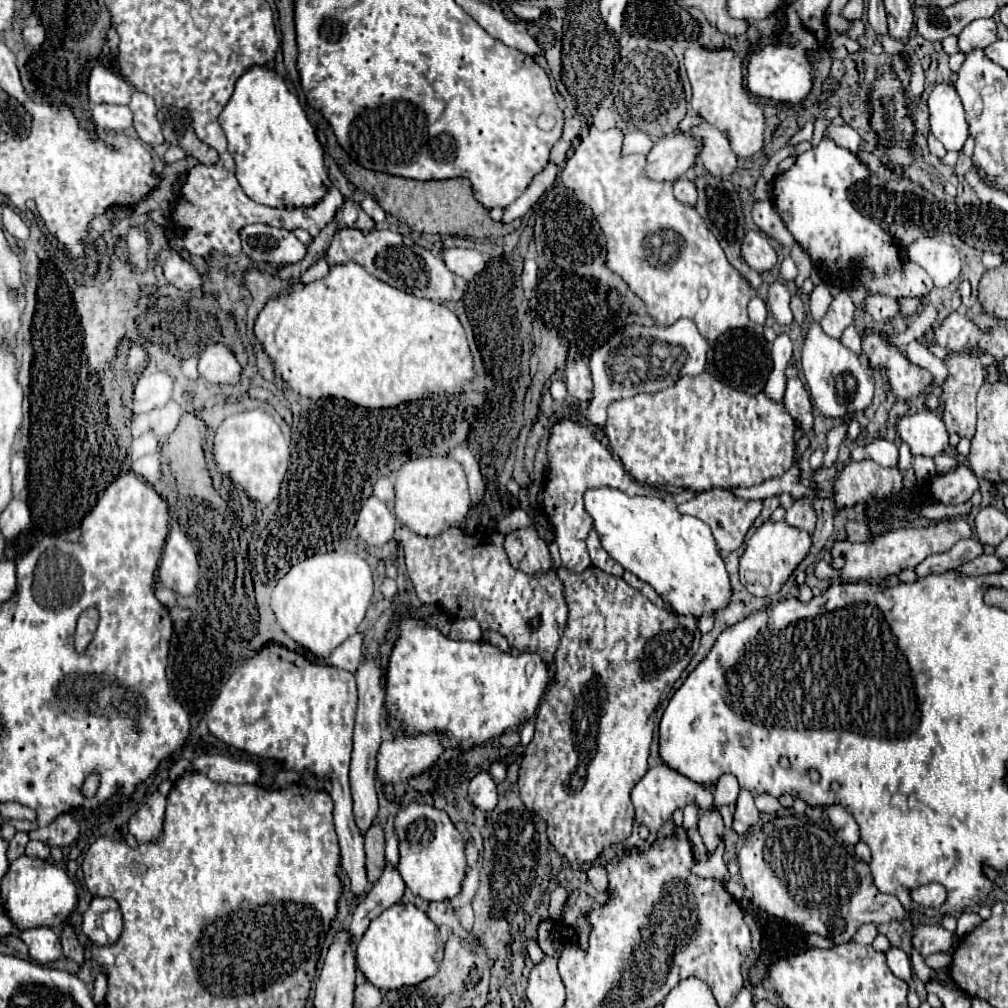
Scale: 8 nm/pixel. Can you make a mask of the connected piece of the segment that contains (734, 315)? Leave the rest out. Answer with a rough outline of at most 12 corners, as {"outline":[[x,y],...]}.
{"outline":[[591,126],[561,182],[661,326],[749,326],[755,288],[671,182]]}

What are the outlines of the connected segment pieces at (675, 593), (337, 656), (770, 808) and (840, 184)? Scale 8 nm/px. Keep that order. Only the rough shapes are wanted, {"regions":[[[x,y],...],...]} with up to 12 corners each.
{"regions":[[[585,492],[603,548],[671,612],[731,582],[711,528],[675,504]],[[363,636],[347,638],[323,662],[355,674]],[[769,794],[757,796],[759,812],[775,814],[783,810],[779,800]],[[831,138],[771,180],[771,202],[823,272],[861,270],[905,262],[847,188],[869,176]]]}

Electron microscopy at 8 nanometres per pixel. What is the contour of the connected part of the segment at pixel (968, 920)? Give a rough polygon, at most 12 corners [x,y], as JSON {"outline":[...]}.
{"outline":[[963,914],[957,920],[957,934],[963,938],[983,920],[979,914]]}

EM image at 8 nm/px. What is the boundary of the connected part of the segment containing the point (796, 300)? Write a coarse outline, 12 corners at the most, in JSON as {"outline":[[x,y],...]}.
{"outline":[[797,290],[791,294],[791,312],[797,324],[805,322],[805,306]]}

